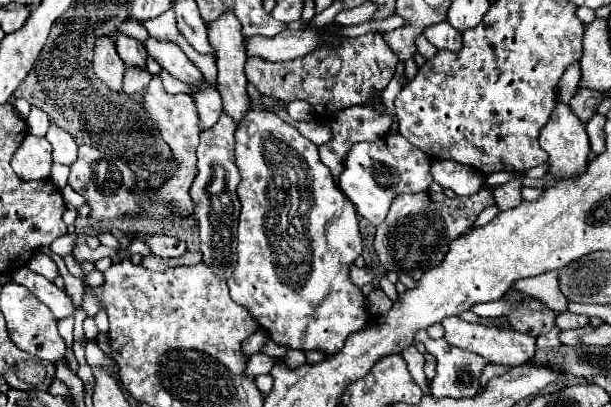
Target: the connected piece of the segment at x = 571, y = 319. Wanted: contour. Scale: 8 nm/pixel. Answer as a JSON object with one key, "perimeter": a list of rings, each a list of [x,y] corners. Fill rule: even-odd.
{"perimeter":[[[561,313],[555,319],[555,325],[559,329],[577,329],[577,327],[585,327],[587,323],[589,323],[589,317],[575,315],[575,313]]]}

